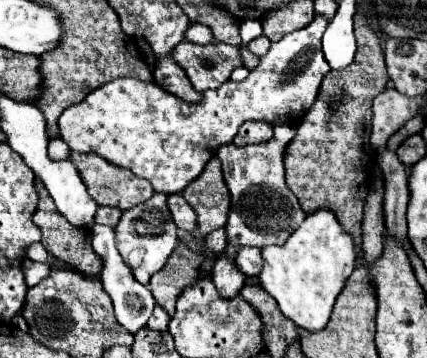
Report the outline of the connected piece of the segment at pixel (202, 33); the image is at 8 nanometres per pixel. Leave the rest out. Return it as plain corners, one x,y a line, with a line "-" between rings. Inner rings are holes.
192,23
192,25
188,27
188,41
198,43
198,45
206,45
206,43
214,43
216,39
214,39
210,27
200,25
200,23

